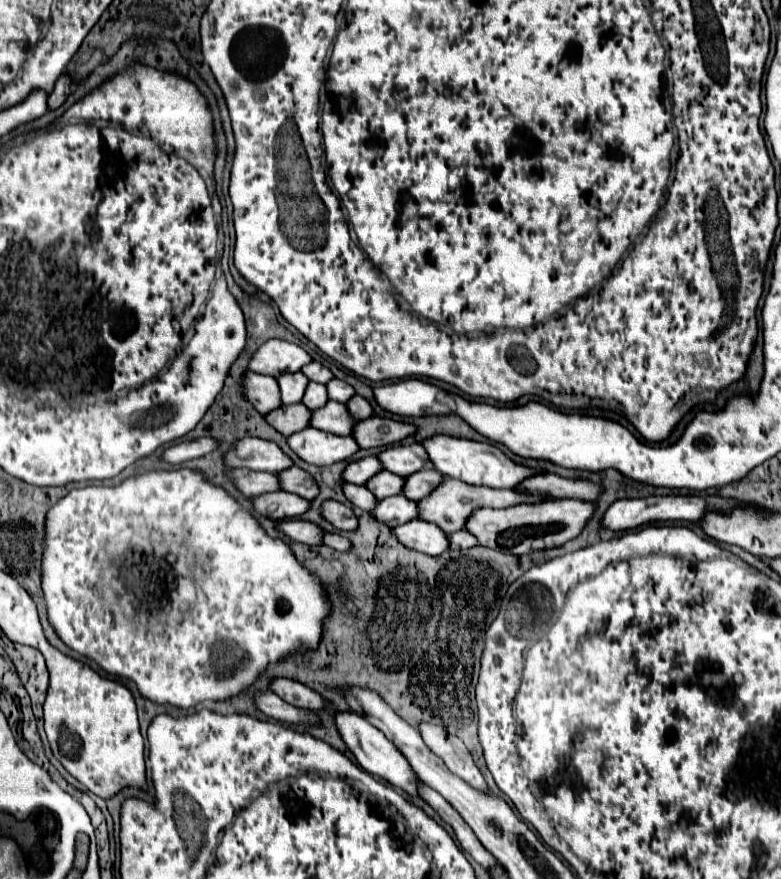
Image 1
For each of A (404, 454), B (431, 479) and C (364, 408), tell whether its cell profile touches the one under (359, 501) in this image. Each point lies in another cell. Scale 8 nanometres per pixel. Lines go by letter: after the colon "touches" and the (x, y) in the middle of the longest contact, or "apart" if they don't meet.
A: apart
B: apart
C: apart

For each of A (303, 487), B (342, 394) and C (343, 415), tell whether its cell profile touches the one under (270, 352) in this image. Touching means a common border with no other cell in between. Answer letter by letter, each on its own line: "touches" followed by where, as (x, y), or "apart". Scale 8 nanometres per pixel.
A: apart
B: apart
C: apart

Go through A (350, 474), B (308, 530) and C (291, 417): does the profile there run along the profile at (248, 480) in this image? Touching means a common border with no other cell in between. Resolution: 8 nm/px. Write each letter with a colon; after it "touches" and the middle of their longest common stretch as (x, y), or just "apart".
A: apart
B: apart
C: apart

